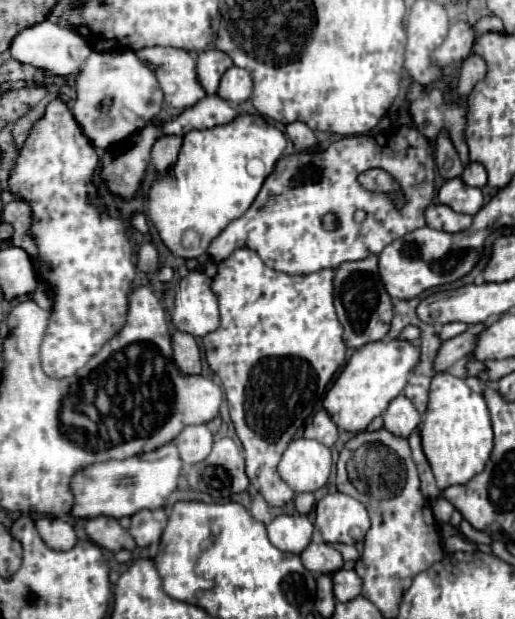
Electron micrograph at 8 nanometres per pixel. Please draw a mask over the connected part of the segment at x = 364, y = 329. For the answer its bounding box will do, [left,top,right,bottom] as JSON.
[333,255,393,349]

